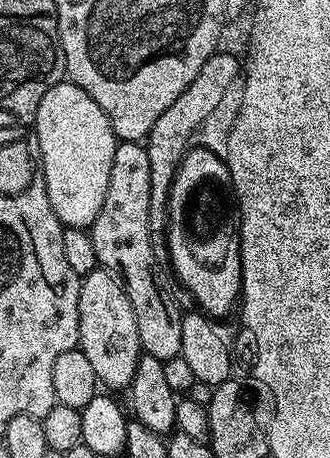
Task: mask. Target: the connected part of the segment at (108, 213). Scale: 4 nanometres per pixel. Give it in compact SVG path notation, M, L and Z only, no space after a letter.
M116 142L113 153L113 169L109 169L109 185L105 189L105 201L101 205L101 213L91 223L89 234L93 241L93 249L97 253L99 267L111 271L119 279L120 285L125 289L125 297L129 297L129 305L133 305L133 317L137 317L137 333L139 346L144 352L158 359L180 358L181 329L179 319L171 316L163 295L159 292L159 283L155 280L155 259L157 252L151 244L149 233L149 153L142 142L125 143Z

